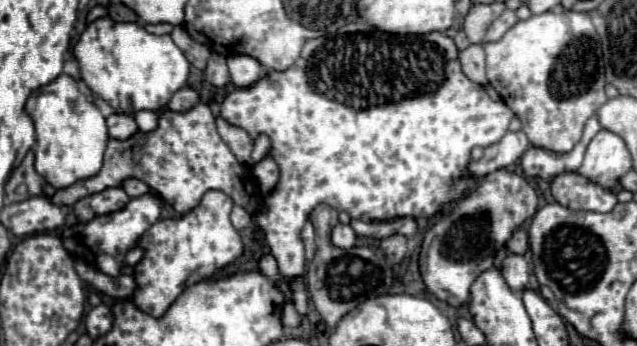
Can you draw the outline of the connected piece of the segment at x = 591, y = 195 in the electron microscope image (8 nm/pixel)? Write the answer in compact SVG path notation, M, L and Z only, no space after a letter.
M560 172L554 176L550 194L558 204L570 210L610 212L618 202L616 192L602 188L578 172Z

